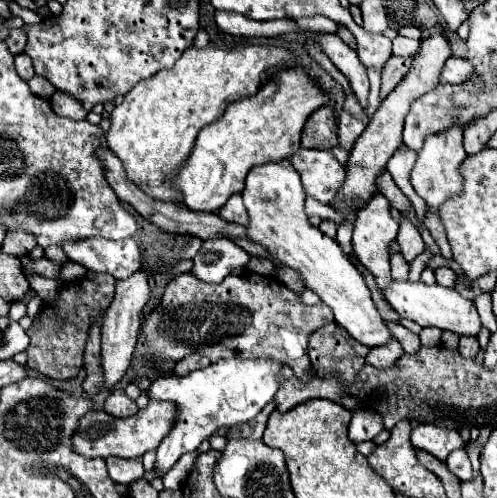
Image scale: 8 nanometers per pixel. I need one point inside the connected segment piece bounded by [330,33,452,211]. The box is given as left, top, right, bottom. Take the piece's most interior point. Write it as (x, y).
(382, 137)

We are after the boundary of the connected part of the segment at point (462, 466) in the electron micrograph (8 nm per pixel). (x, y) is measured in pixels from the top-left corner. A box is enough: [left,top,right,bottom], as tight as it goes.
[446,449,472,481]

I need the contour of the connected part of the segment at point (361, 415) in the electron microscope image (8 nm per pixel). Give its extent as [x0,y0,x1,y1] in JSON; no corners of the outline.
[348,411,384,443]

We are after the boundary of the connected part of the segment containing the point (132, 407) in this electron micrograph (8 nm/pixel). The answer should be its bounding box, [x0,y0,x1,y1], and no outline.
[104,391,138,417]

